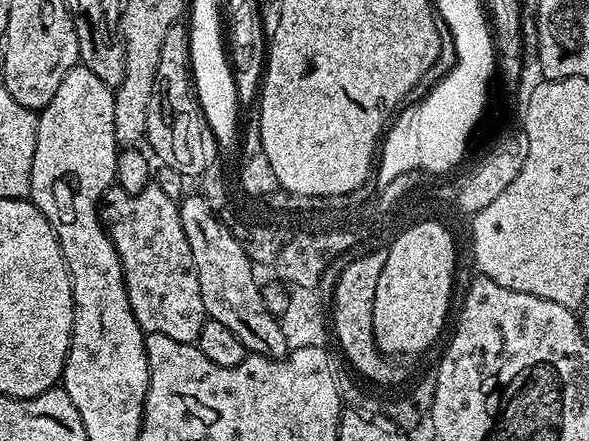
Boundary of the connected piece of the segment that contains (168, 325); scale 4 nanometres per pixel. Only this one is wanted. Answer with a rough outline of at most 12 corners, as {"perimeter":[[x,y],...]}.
{"perimeter":[[111,185],[98,206],[145,335],[199,343],[177,199]]}

